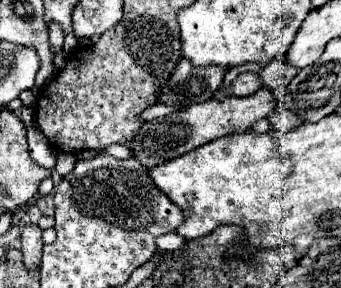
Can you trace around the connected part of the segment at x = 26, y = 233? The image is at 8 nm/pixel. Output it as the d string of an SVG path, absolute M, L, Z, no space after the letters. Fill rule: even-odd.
M28 224L22 228L22 254L26 268L38 270L40 268L40 252L42 252L42 230L36 224Z

